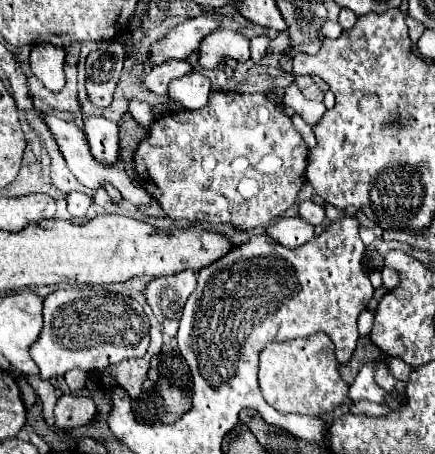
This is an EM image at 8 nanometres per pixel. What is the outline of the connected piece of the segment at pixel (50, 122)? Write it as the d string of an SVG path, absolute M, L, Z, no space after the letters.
M40 114L40 116L42 116L42 120L46 122L48 130L52 132L52 136L54 136L54 140L56 140L56 144L58 144L58 150L60 150L60 154L64 156L70 172L72 172L84 186L96 190L98 186L104 186L104 182L110 182L110 184L114 184L114 186L120 190L122 198L128 200L128 202L132 202L134 206L148 206L148 204L152 202L150 194L146 194L146 190L142 190L142 186L132 184L130 176L126 174L126 170L124 170L120 164L108 168L108 166L98 166L98 162L94 162L94 156L90 154L90 146L86 146L86 138L84 138L82 130L76 126L76 122L56 118L54 114Z

